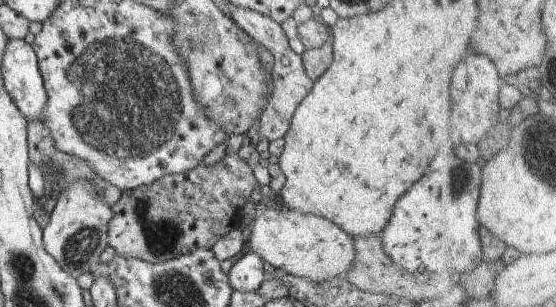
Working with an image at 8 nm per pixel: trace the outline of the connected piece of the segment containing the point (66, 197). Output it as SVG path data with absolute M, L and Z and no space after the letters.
M76 180L66 190L61 192L61 198L50 215L50 222L43 229L44 248L52 258L58 262L58 266L68 272L70 276L78 278L86 272L92 272L99 265L100 254L107 243L109 222L114 213L108 206L92 182L88 180Z

